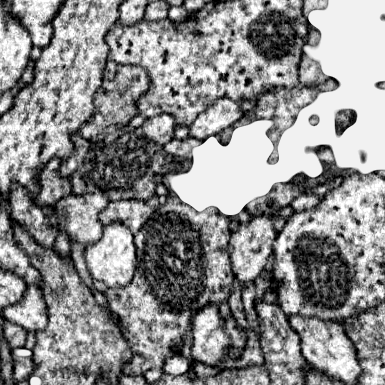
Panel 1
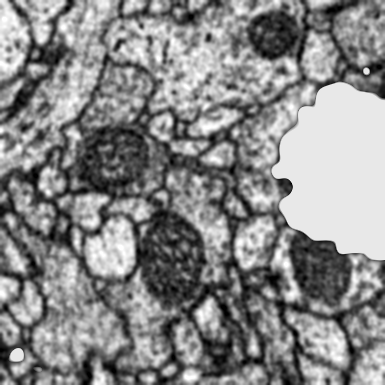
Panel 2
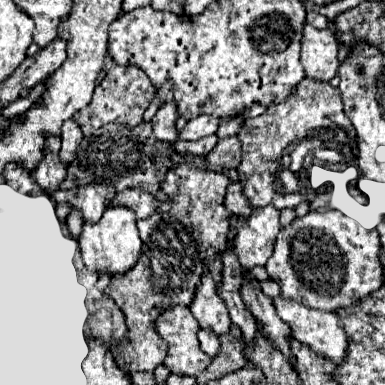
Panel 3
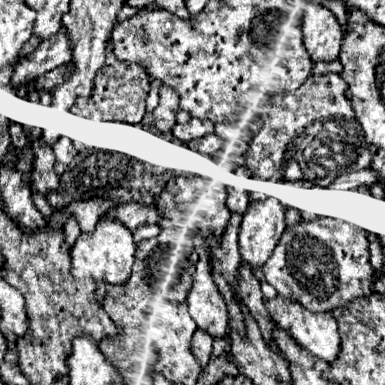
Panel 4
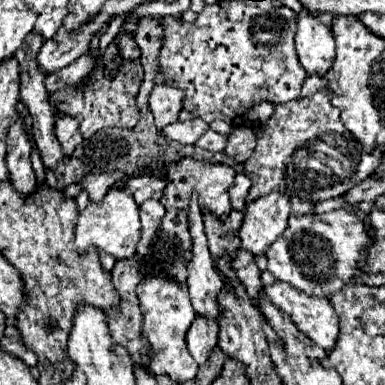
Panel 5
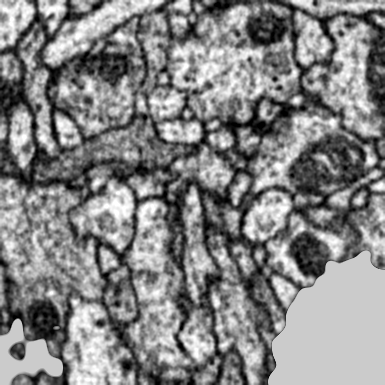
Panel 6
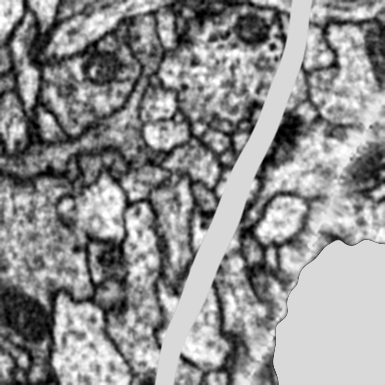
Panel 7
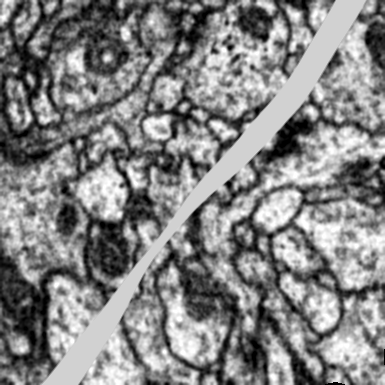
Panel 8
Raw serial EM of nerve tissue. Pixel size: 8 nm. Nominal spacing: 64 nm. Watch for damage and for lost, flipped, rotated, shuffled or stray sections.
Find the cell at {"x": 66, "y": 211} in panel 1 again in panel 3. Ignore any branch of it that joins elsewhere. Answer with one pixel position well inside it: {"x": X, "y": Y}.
{"x": 92, "y": 201}

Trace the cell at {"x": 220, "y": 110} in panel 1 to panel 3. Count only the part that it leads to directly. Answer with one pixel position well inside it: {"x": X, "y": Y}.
{"x": 200, "y": 127}

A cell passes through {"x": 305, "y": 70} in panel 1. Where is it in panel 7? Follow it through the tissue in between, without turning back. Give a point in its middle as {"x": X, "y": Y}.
{"x": 317, "y": 55}

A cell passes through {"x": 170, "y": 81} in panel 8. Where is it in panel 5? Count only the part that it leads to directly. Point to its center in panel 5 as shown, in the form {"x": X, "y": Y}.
{"x": 165, "y": 102}

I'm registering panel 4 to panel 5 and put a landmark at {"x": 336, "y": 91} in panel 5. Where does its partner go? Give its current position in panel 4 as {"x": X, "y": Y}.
{"x": 341, "y": 77}

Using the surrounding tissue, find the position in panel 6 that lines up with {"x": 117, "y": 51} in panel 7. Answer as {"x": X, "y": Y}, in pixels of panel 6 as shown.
{"x": 128, "y": 48}

